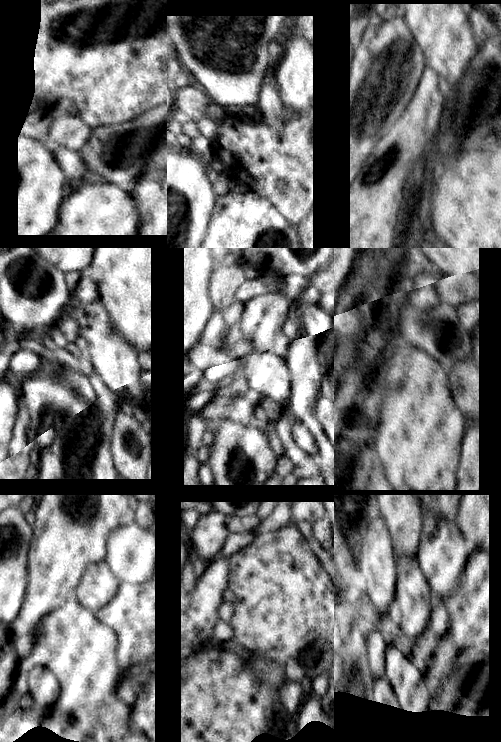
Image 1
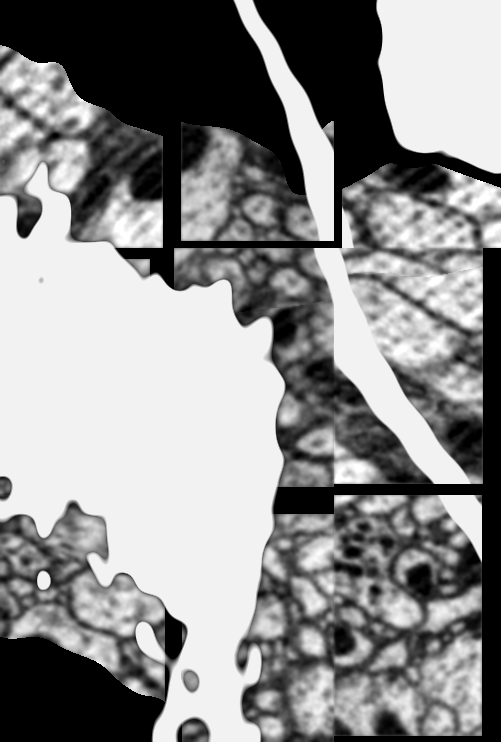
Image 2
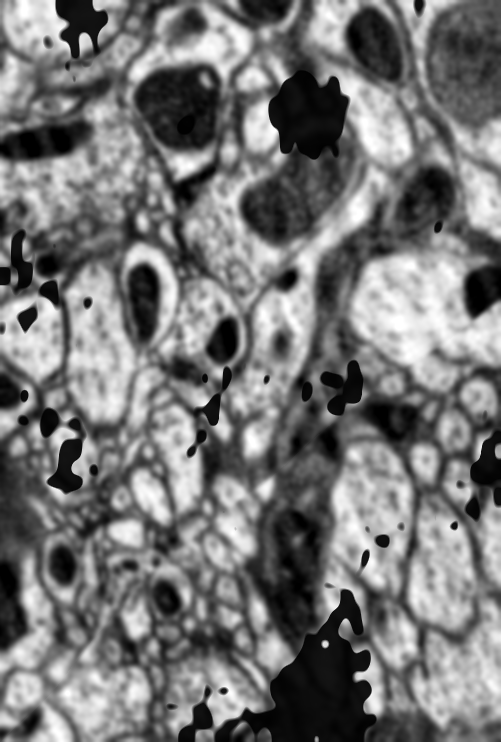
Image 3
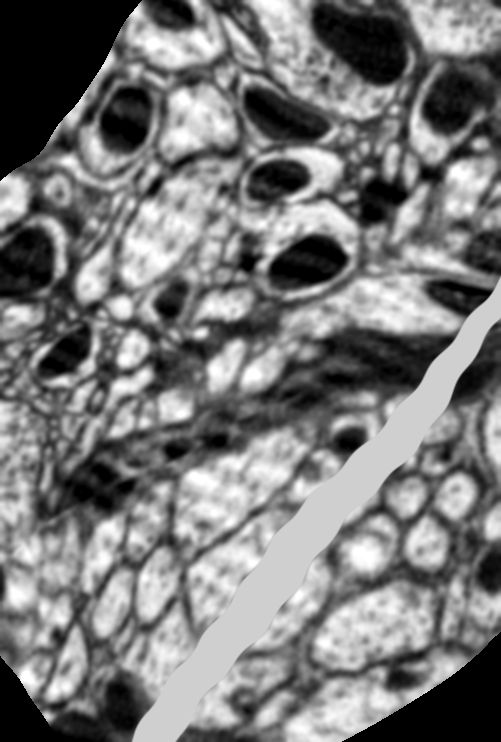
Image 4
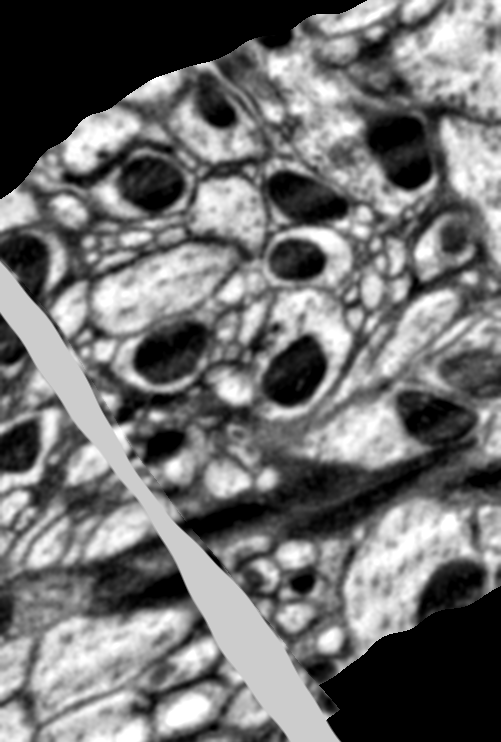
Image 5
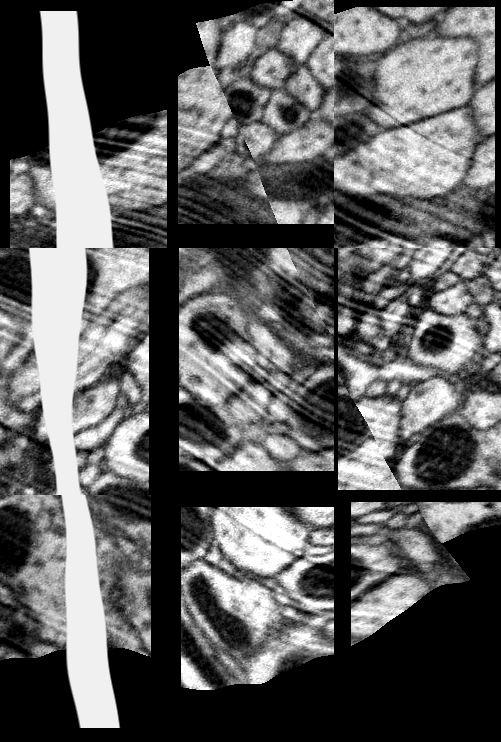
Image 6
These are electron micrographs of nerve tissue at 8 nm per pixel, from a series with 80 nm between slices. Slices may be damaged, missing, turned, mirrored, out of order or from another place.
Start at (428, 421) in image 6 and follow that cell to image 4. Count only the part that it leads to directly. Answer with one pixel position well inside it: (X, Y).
(91, 283)

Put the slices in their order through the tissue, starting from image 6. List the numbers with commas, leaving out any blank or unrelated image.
6, 5, 4, 1, 3, 2

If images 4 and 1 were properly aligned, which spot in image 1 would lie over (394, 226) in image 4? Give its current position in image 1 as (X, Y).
(283, 171)

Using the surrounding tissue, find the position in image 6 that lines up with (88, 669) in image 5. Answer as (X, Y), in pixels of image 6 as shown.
(402, 154)

